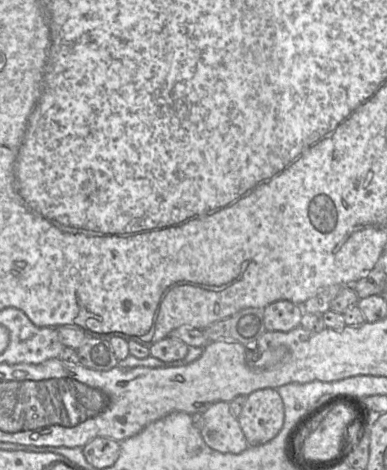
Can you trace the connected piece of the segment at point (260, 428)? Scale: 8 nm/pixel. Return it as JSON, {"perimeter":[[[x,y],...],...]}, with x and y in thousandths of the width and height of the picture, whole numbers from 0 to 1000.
{"perimeter":[[[682,826],[641,840],[612,889],[646,951],[680,947],[726,917],[736,872],[716,826]]]}

